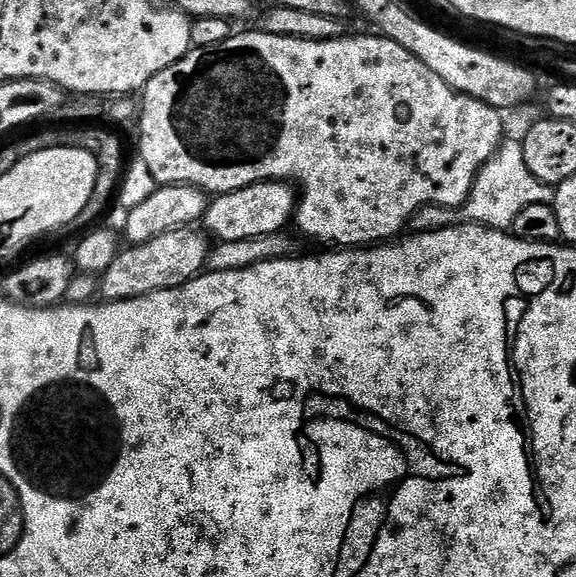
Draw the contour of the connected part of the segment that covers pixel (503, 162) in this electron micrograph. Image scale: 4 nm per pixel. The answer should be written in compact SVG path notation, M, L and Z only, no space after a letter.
M507 139L501 144L474 179L469 198L460 209L461 219L472 224L486 224L489 228L510 230L514 227L516 214L527 206L553 204L554 188L540 182L524 162L524 150L517 139Z

